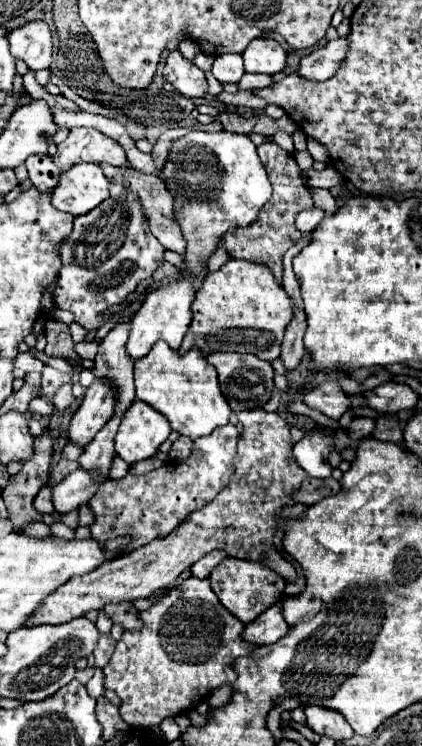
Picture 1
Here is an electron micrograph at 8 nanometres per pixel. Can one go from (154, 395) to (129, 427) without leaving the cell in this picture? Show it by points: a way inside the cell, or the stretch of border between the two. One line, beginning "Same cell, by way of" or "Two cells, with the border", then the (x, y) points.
Two cells, with the border (136, 399), (149, 404), (160, 412), (161, 415), (164, 415), (165, 419), (168, 419), (172, 431)

